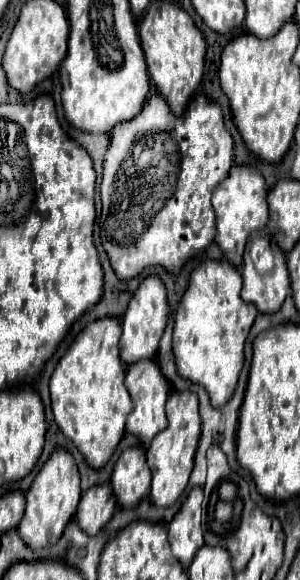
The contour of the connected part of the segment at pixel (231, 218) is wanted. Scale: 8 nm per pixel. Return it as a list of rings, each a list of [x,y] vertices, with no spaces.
[[[233,165],[227,179],[213,191],[213,209],[217,217],[217,237],[215,243],[235,265],[241,265],[245,243],[251,233],[263,229],[269,221],[267,207],[267,185],[263,175],[247,165]]]

